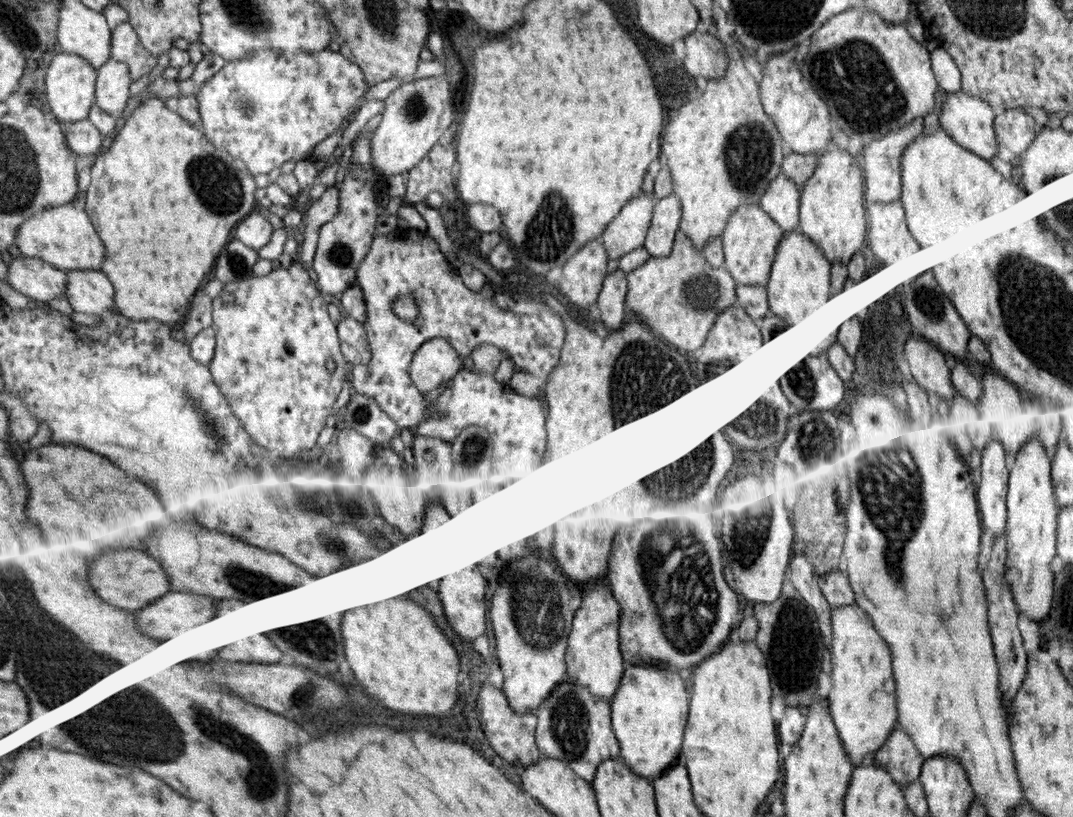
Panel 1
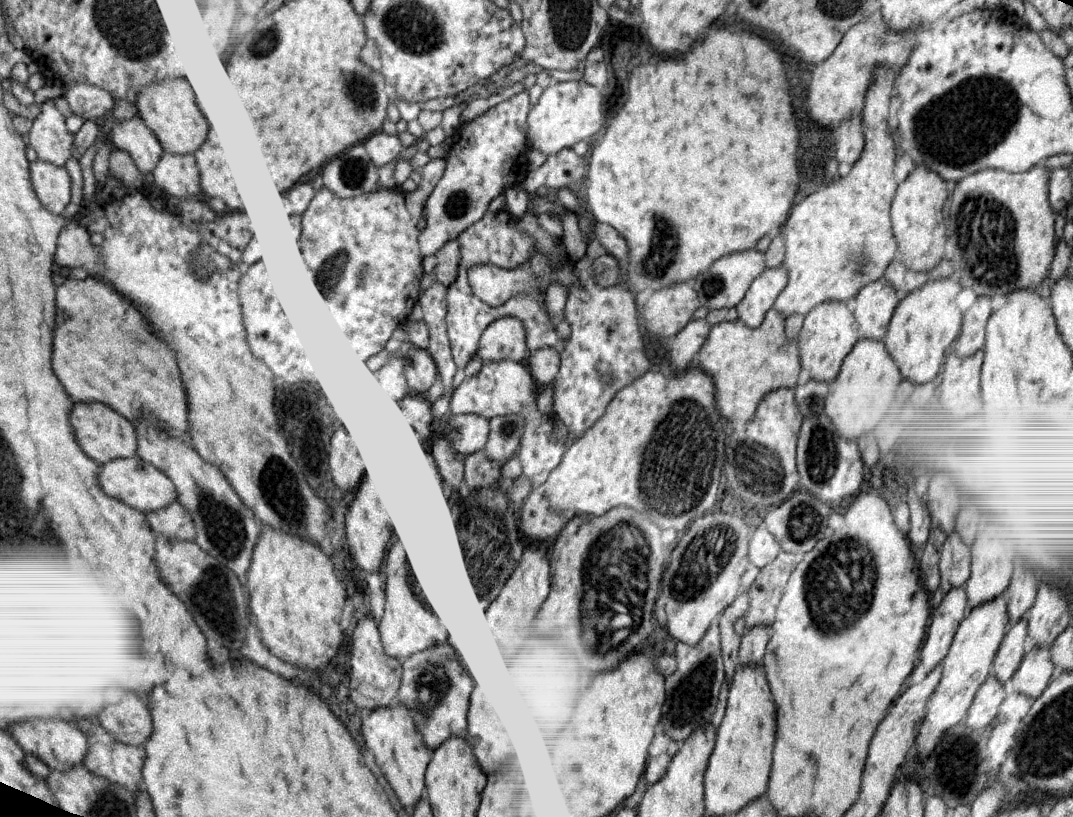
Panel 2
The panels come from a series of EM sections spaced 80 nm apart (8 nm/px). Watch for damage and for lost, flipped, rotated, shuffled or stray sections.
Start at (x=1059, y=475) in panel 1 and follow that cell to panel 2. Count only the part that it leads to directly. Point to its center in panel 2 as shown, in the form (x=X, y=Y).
(x=1010, y=654)

